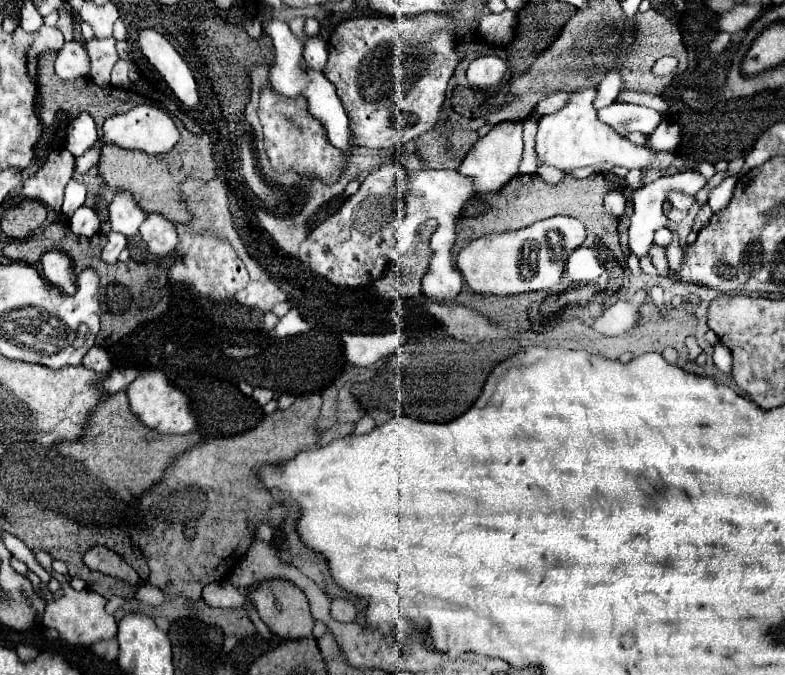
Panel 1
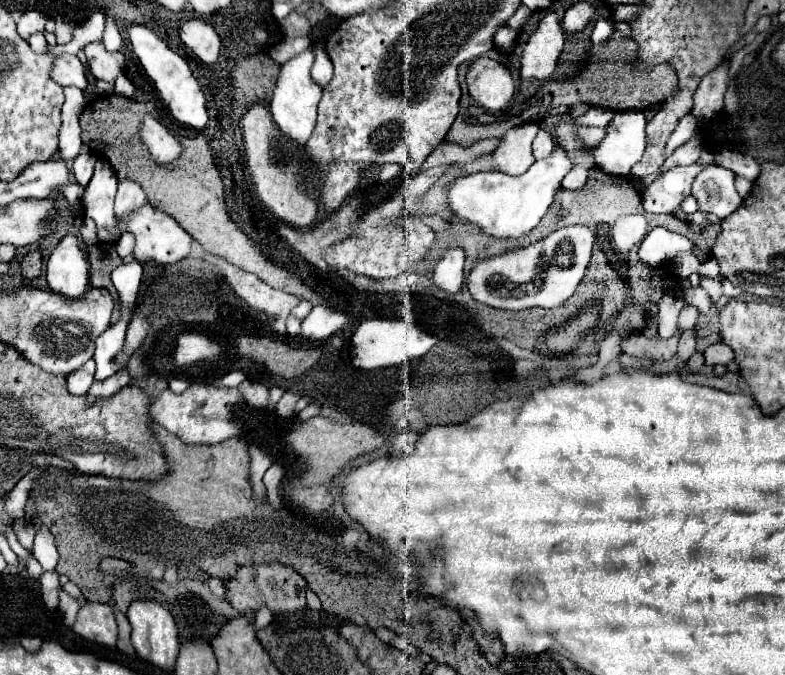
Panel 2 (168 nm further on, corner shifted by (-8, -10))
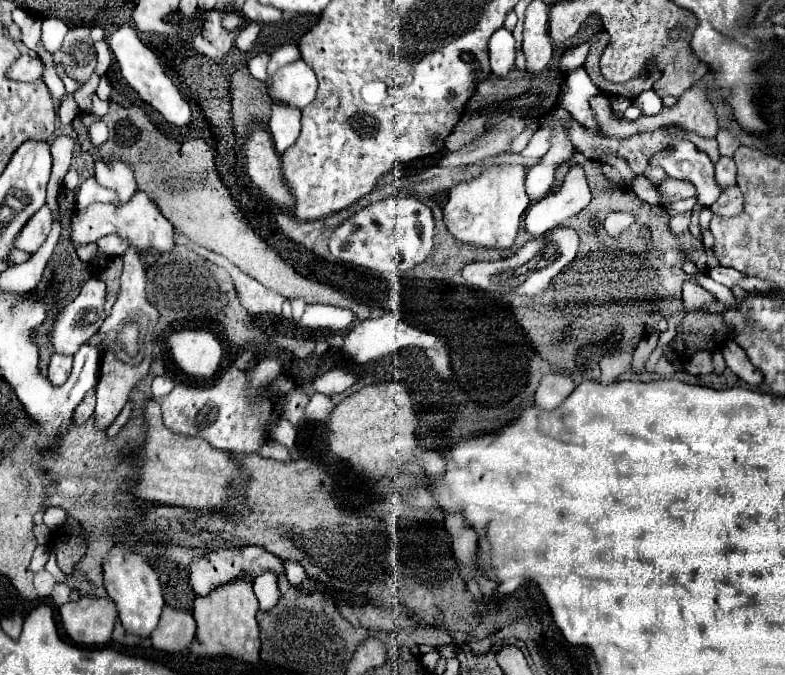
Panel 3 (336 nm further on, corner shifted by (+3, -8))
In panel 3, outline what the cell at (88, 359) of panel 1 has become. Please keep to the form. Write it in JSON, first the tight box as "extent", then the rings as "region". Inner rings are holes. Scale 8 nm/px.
{"extent":[48,354,72,386],"region":[[[54,354],[48,362],[48,380],[50,380],[50,384],[54,384],[54,386],[64,384],[70,370],[72,370],[72,356]]]}

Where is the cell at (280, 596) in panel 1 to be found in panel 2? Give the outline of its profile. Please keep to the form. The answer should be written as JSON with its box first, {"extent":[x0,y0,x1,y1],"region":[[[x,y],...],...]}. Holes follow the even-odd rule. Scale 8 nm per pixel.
{"extent":[225,564,307,614],"region":[[[263,564],[263,566],[243,566],[237,574],[225,584],[227,594],[225,598],[231,606],[241,614],[255,614],[261,606],[269,608],[273,614],[293,614],[307,608],[305,590],[307,582],[295,572],[281,564]]]}

